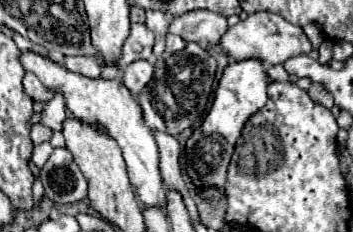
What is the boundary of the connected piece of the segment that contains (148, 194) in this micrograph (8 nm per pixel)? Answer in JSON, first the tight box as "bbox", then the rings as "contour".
{"bbox":[21,53,167,209],"contour":[[[23,53],[21,63],[27,71],[33,71],[41,83],[53,91],[61,91],[67,103],[67,109],[81,119],[83,123],[91,123],[91,127],[103,127],[111,139],[117,141],[119,149],[123,151],[123,159],[127,163],[129,181],[133,185],[135,197],[143,207],[159,207],[167,209],[167,187],[159,173],[159,149],[153,139],[153,131],[143,123],[143,113],[137,103],[137,99],[129,93],[129,89],[121,83],[121,79],[87,79],[83,75],[71,73],[65,67],[35,55],[35,53]]]}

